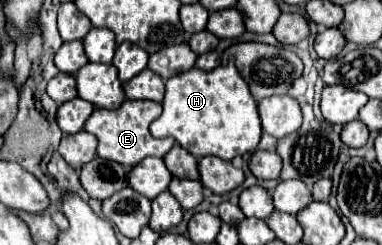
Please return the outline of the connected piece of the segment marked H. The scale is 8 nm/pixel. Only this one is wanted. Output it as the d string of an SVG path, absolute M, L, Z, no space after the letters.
M219 65L213 71L193 67L187 73L167 79L163 113L151 123L151 135L173 137L197 159L215 155L223 161L231 161L237 155L257 149L261 139L261 119L257 103L249 93L249 85L237 73L235 65Z

